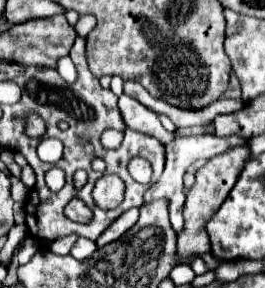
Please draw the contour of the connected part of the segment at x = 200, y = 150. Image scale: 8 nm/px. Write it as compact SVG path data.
M196 135L196 137L174 139L170 145L166 145L166 167L164 167L164 173L162 173L160 181L154 183L144 194L145 204L153 199L168 199L170 201L170 223L172 223L172 229L176 233L180 233L184 229L182 207L184 207L186 200L183 180L186 167L190 167L200 157L214 157L218 153L224 153L228 147L236 147L236 145L246 145L246 141L240 139L240 137L218 137L218 135Z

